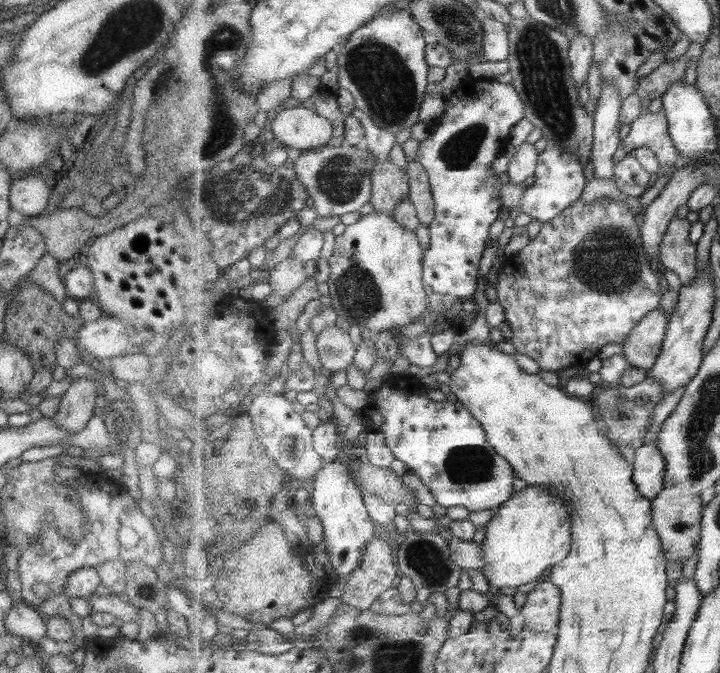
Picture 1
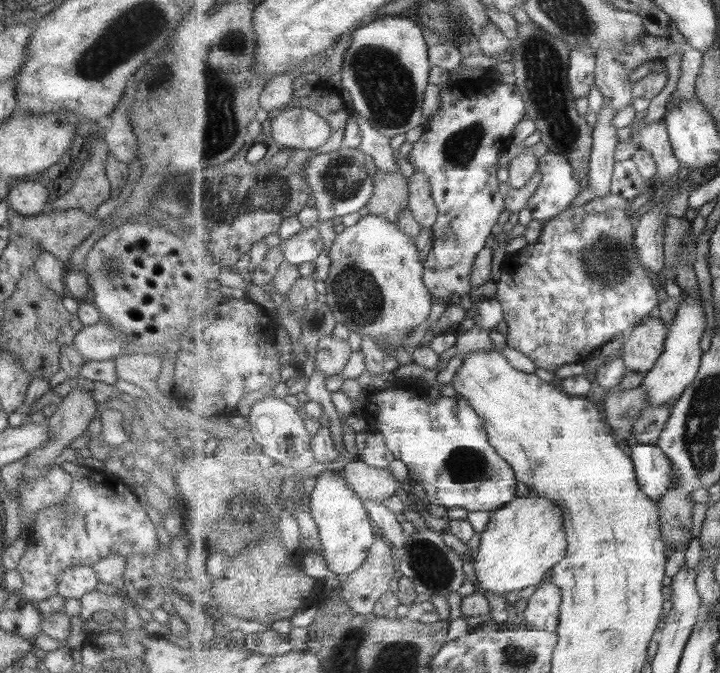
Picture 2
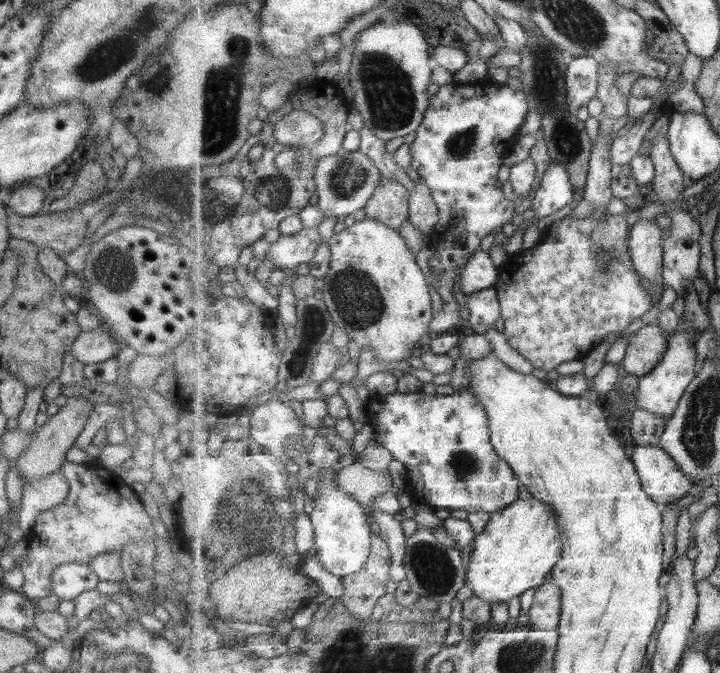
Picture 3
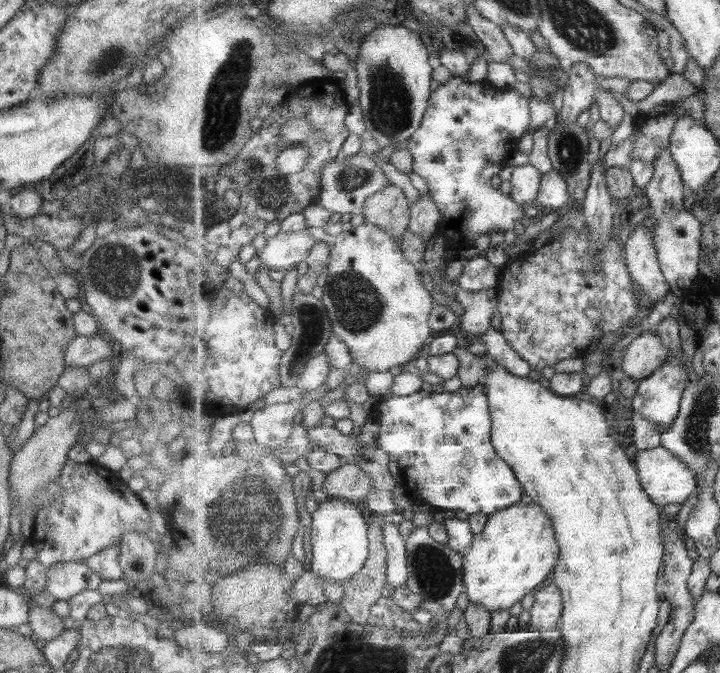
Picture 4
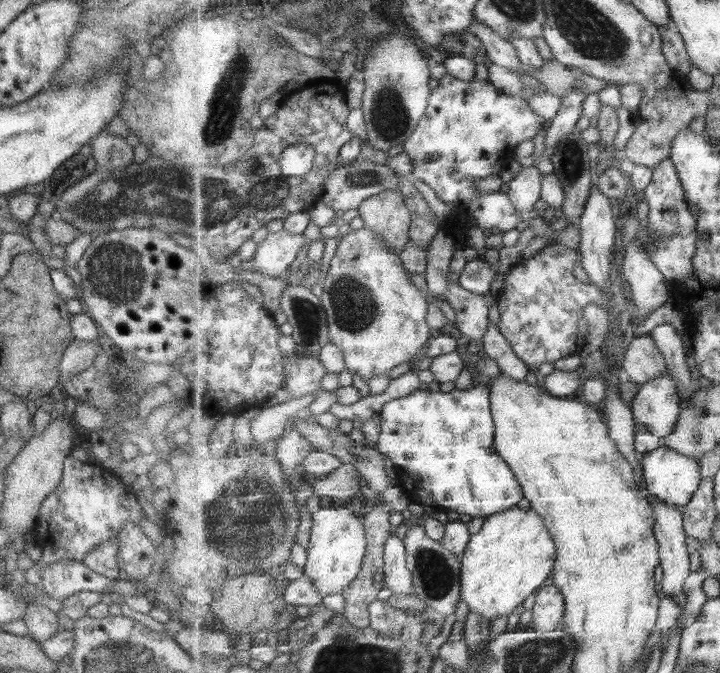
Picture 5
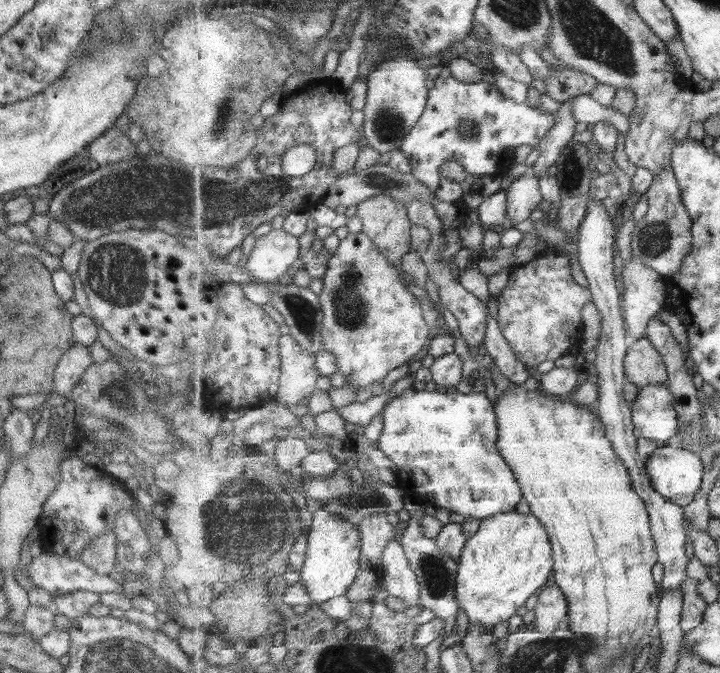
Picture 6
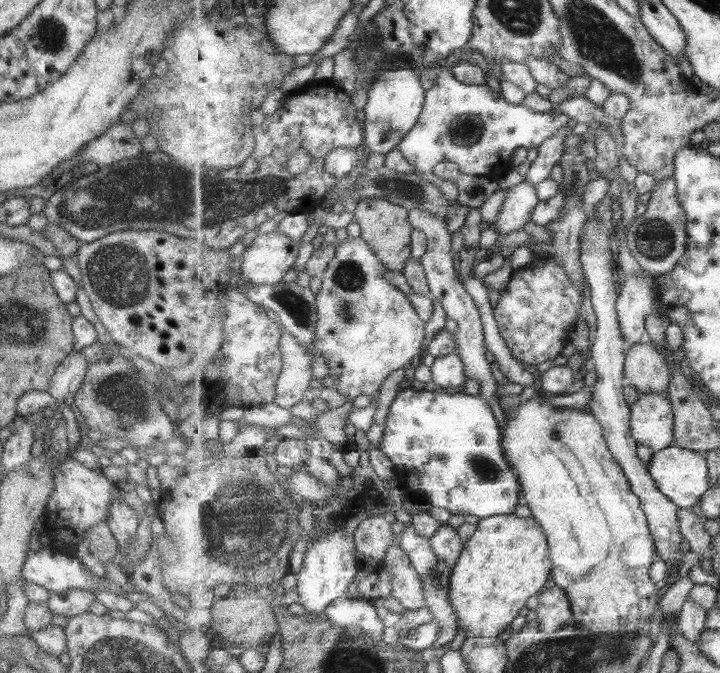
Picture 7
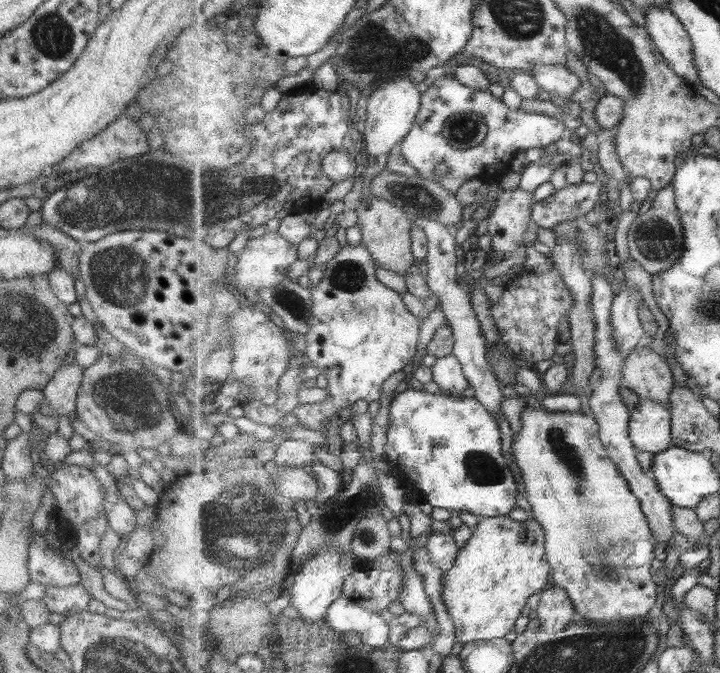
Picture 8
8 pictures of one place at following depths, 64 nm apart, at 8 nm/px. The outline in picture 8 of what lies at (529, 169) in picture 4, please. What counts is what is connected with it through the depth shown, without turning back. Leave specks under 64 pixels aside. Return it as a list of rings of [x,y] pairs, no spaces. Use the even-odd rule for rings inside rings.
[[[516,187],[514,190],[504,191],[499,203],[491,215],[487,218],[487,231],[492,235],[491,246],[496,251],[502,251],[505,255],[517,252],[525,244],[525,234],[532,219],[535,194]]]

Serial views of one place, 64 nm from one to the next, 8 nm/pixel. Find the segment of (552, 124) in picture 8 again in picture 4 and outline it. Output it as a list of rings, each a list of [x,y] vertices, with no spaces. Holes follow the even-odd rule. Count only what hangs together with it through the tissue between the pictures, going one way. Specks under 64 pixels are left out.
[[[486,80],[476,83],[467,81],[467,88],[443,88],[441,85],[432,92],[430,105],[425,113],[422,125],[408,143],[408,150],[413,155],[415,172],[422,177],[429,192],[441,211],[438,234],[449,240],[447,264],[455,260],[460,264],[457,254],[475,248],[475,239],[491,230],[513,230],[523,215],[529,212],[517,204],[501,190],[491,186],[491,179],[505,171],[509,158],[517,151],[517,144],[523,134],[531,132],[530,97],[521,95],[514,89],[497,88]]]

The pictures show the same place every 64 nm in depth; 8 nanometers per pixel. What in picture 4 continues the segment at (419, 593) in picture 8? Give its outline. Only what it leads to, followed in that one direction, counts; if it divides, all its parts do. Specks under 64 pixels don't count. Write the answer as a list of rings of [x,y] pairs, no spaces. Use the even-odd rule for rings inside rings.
[[[384,516],[386,520],[383,527],[383,538],[385,539],[389,558],[387,559],[388,583],[396,588],[403,588],[408,584],[409,567],[407,564],[408,550],[406,540],[399,532],[399,526],[391,522],[390,516]]]

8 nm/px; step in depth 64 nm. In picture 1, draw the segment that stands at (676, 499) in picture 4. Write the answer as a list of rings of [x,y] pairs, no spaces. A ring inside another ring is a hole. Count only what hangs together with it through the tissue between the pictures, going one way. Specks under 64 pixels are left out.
[[[641,445],[635,451],[633,481],[648,500],[655,501],[664,492],[667,461],[658,445]]]

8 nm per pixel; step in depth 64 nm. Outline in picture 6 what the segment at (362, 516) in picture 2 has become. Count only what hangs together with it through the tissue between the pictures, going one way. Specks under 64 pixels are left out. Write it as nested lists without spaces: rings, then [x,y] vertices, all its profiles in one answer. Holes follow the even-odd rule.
[[[323,507],[313,514],[307,543],[306,560],[299,581],[313,600],[310,605],[321,606],[331,598],[343,596],[355,582],[359,574],[359,556],[363,551],[363,538],[359,526]]]

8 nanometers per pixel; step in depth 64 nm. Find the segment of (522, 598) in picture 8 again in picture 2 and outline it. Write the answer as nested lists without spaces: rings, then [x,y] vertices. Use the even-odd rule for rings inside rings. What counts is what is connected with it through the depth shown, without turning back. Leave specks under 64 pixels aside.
[[[533,490],[493,512],[480,538],[478,554],[472,561],[477,582],[489,594],[493,592],[501,597],[504,593],[522,595],[536,589],[568,555],[568,533],[562,509]]]

